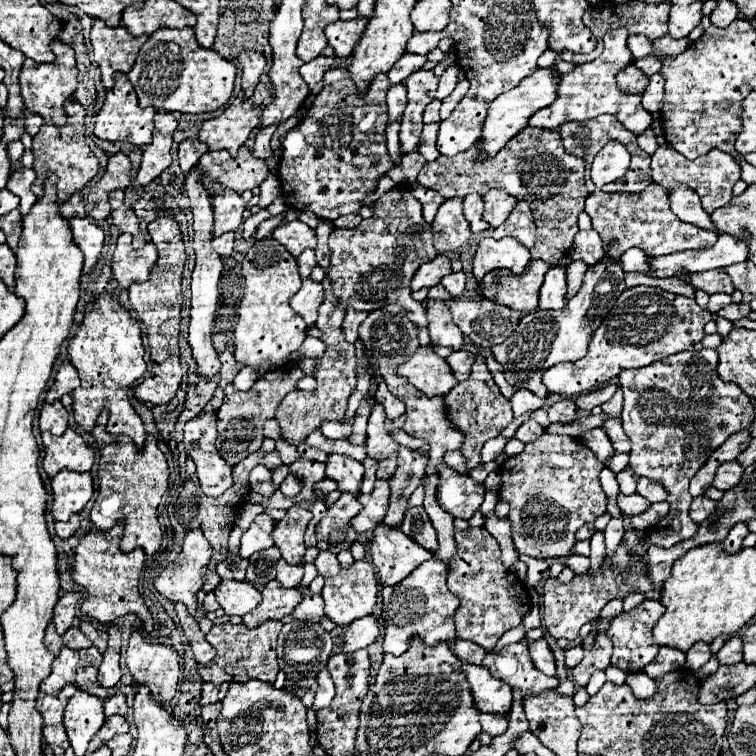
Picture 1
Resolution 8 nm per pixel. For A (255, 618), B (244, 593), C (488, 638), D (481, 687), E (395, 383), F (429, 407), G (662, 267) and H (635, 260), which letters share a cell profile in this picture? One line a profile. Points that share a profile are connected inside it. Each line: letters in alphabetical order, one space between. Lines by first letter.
A
B
C
D
E F
G
H

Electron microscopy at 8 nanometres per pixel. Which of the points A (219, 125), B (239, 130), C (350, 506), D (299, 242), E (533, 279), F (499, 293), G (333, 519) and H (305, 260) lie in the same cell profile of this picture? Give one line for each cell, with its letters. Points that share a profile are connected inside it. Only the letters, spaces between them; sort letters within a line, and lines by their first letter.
A B
C G
D
E F
H

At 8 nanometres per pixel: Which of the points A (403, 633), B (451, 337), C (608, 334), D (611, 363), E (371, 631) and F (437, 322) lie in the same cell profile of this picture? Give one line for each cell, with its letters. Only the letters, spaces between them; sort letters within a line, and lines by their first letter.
A
B F
C D
E

